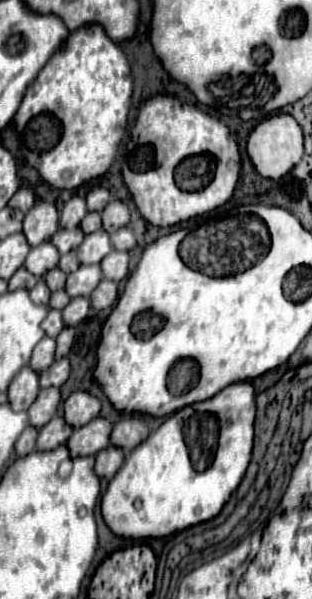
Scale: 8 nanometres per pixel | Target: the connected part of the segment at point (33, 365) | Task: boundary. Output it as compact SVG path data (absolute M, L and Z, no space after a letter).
M44 337L34 347L34 353L32 353L32 359L30 359L30 369L40 373L46 367L50 367L54 363L54 349L56 349L56 341L52 337Z

